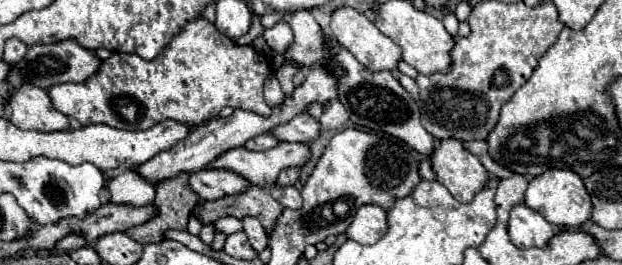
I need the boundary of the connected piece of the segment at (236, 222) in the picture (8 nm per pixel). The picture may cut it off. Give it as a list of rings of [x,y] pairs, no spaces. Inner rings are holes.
[[[225,216],[225,218],[219,218],[219,220],[215,222],[215,228],[221,230],[221,232],[225,232],[225,234],[229,236],[229,234],[233,234],[233,232],[243,230],[243,224],[241,224],[241,220],[235,218],[235,216]]]

